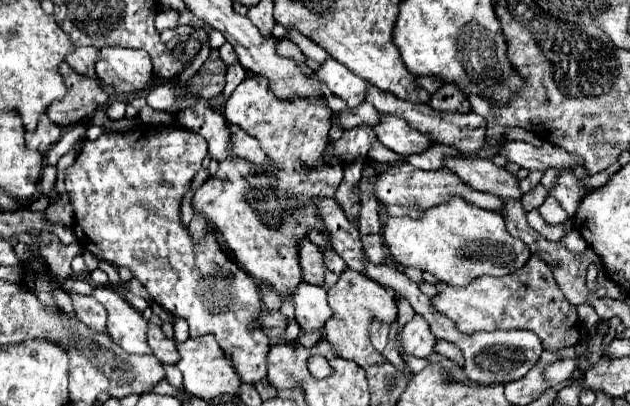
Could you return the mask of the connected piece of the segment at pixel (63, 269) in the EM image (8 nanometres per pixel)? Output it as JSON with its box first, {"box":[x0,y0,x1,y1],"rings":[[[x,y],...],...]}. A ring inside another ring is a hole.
{"box":[38,233,82,283],"rings":[[[42,233],[42,235],[38,235],[38,239],[40,239],[40,253],[38,255],[48,263],[50,273],[60,283],[72,279],[70,263],[76,255],[82,253],[80,243],[76,241],[72,245],[64,245],[64,243],[60,243],[60,239],[56,235],[50,235],[50,233]]]}

